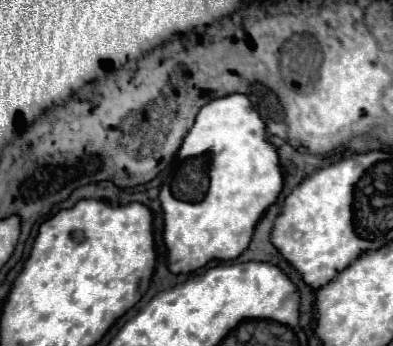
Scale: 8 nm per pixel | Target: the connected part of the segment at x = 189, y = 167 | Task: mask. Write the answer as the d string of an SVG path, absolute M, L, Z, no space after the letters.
M227 95L201 107L195 125L179 149L181 165L171 183L161 187L159 195L163 209L163 243L167 247L167 269L171 273L191 273L213 259L235 259L247 249L255 223L263 211L275 203L283 187L277 151L265 139L265 123L245 95Z

